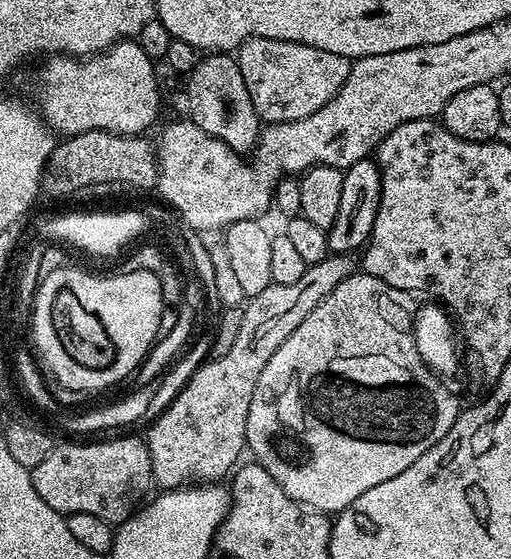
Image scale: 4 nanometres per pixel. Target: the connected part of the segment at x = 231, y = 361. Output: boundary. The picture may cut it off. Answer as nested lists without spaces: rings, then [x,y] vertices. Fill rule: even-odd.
[[[331,253],[324,260],[320,260],[316,264],[312,264],[306,268],[304,276],[300,276],[300,280],[295,280],[293,284],[272,284],[268,288],[264,288],[264,292],[260,292],[260,296],[249,299],[245,303],[244,309],[242,310],[242,323],[240,324],[240,332],[236,336],[236,340],[232,344],[232,348],[228,348],[228,352],[224,352],[224,356],[219,358],[211,357],[210,362],[206,362],[190,379],[186,382],[186,387],[175,396],[170,402],[170,407],[155,420],[150,426],[150,431],[144,434],[144,441],[146,447],[150,450],[150,473],[153,481],[158,482],[162,485],[162,488],[166,490],[176,490],[179,488],[185,488],[191,484],[214,484],[222,477],[229,475],[231,471],[239,465],[242,450],[244,454],[244,447],[246,446],[246,425],[248,424],[249,408],[252,404],[252,396],[256,392],[256,384],[260,380],[260,372],[264,372],[264,368],[268,364],[268,360],[272,360],[272,352],[276,352],[276,348],[280,348],[280,344],[284,344],[284,340],[288,340],[288,336],[292,336],[292,332],[296,332],[296,328],[300,328],[300,324],[304,324],[304,320],[308,316],[308,312],[312,312],[312,308],[316,308],[320,305],[323,300],[330,295],[336,288],[336,284],[340,284],[344,279],[351,277],[355,273],[356,266],[352,263],[350,254],[335,254]]]

